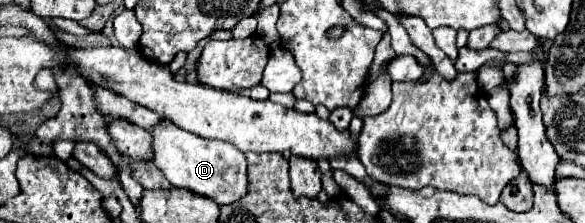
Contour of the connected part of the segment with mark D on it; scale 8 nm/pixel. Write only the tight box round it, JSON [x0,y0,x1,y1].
[153,120,247,206]

